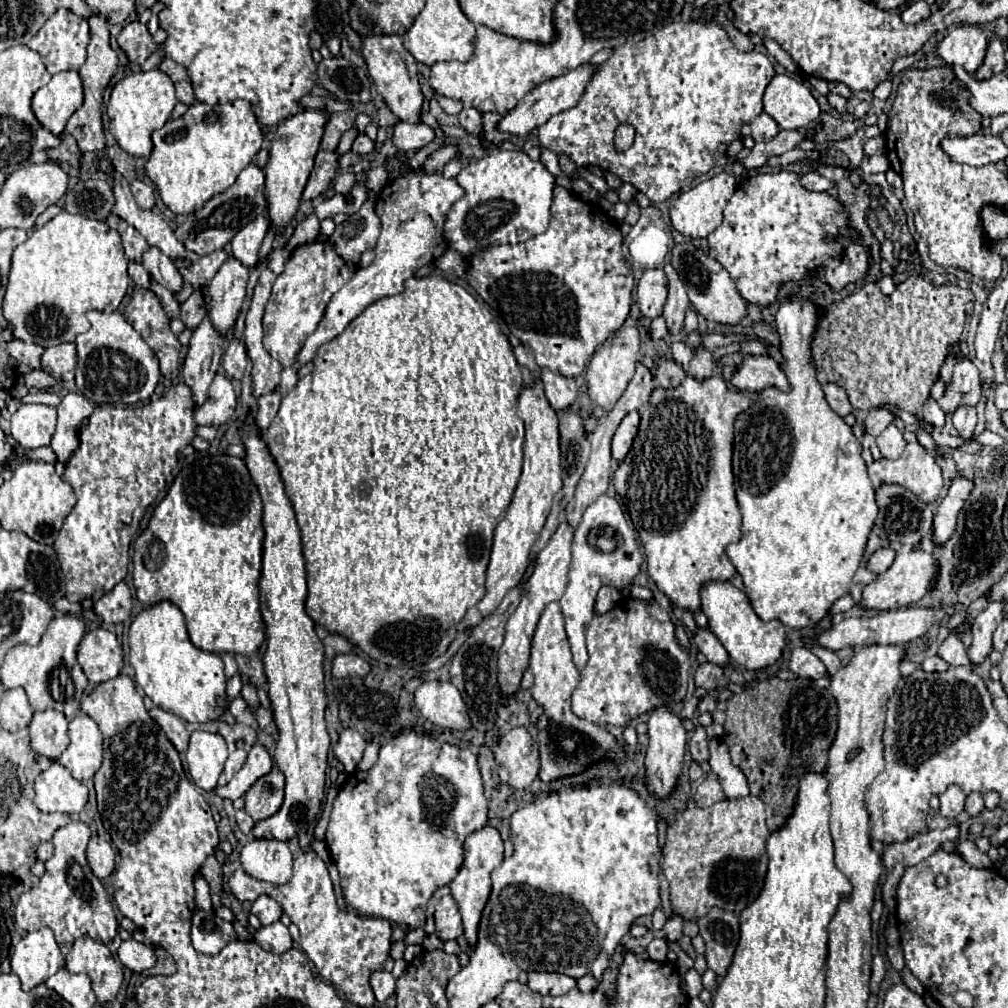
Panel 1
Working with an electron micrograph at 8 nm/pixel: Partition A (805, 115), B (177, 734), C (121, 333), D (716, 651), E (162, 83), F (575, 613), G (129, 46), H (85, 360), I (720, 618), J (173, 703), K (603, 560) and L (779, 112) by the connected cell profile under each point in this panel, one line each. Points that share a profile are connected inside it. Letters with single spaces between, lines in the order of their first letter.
A L
B
C H
D
E
F K
G
I
J

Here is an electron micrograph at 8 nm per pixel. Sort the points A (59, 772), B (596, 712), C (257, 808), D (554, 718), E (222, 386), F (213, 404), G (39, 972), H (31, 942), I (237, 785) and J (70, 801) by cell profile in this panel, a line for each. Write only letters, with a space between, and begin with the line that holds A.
A J
B
C
D
E F
G H
I

